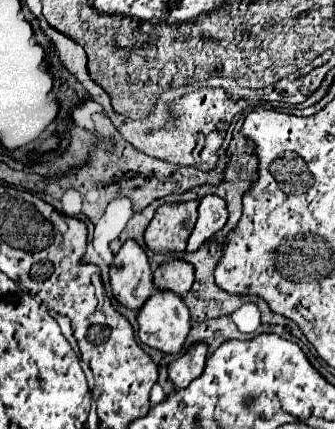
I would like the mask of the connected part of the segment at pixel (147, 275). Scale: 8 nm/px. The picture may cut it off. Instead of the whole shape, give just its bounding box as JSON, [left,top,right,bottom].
[111,240,155,310]

